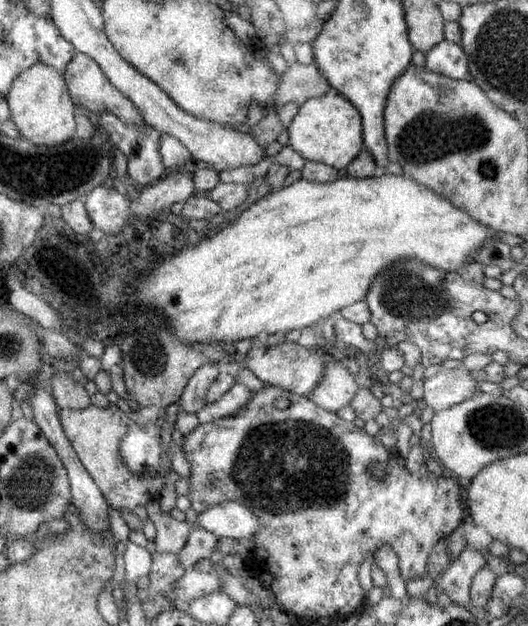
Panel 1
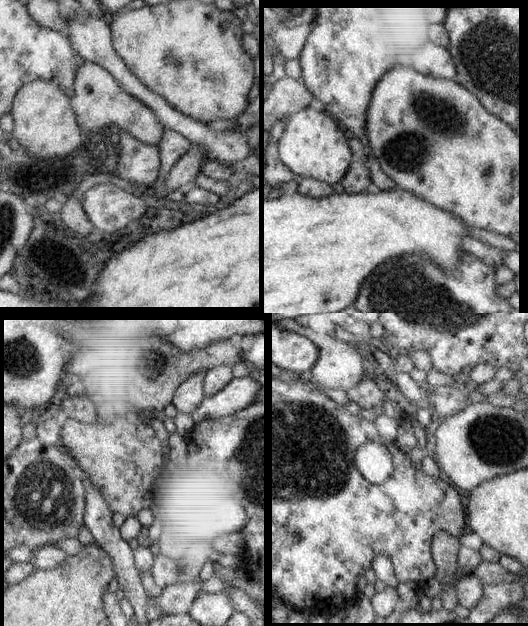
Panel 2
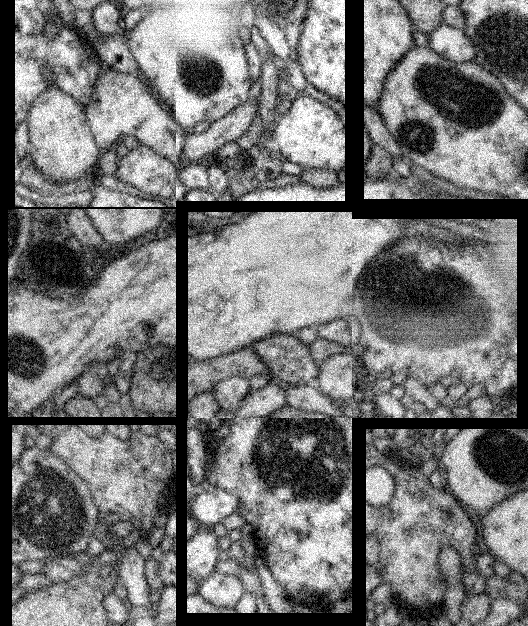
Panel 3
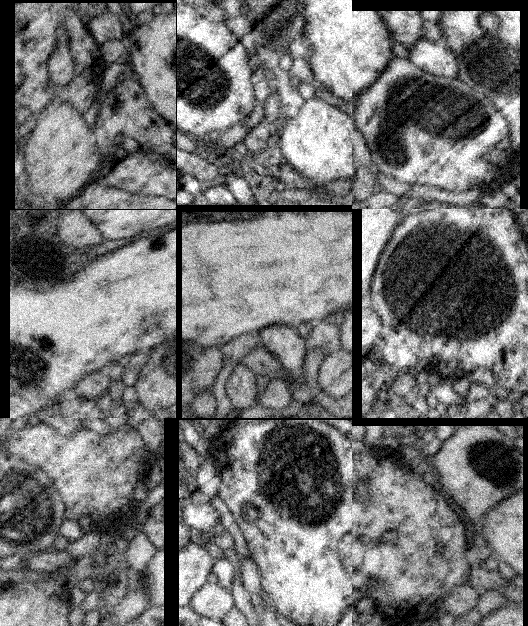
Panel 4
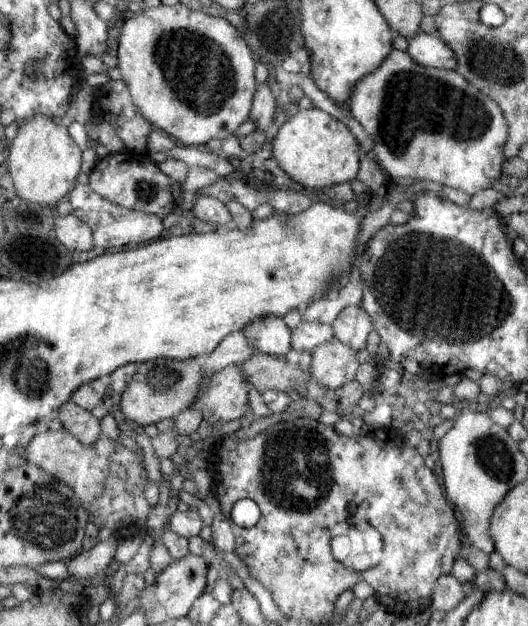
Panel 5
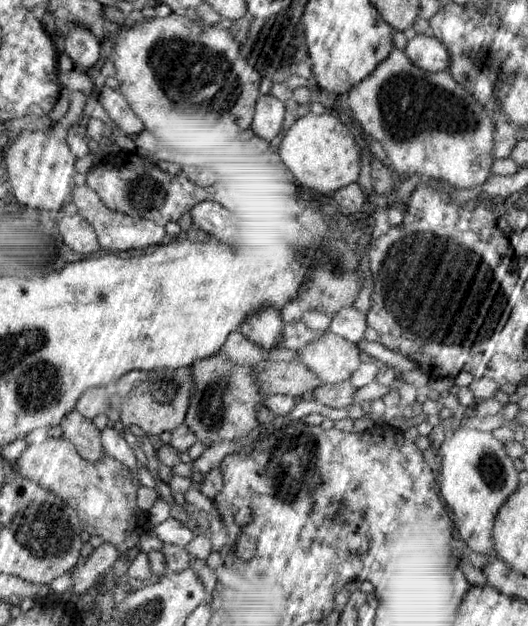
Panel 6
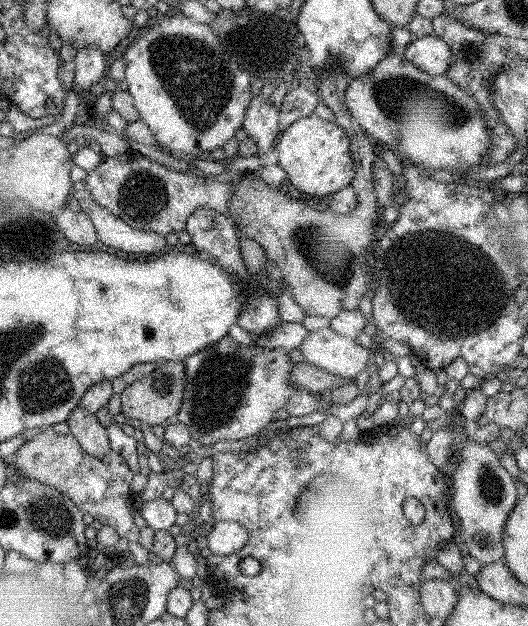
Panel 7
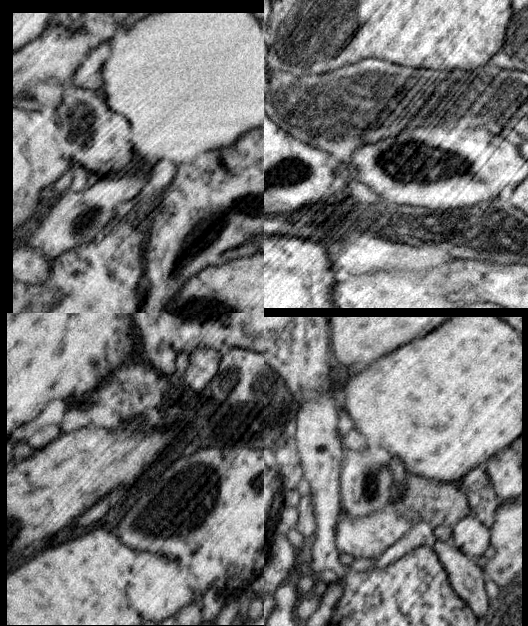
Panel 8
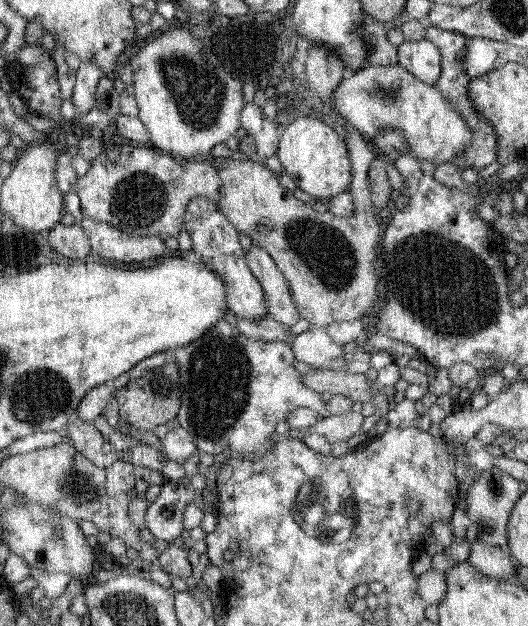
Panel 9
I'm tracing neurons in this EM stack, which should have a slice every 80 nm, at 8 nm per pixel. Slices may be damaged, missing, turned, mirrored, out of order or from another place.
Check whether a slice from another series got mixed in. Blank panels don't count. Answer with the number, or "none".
8

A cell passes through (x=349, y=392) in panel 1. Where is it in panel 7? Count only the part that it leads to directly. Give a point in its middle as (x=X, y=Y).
(x=340, y=355)

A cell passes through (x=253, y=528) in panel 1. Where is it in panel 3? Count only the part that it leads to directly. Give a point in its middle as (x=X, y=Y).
(x=210, y=509)

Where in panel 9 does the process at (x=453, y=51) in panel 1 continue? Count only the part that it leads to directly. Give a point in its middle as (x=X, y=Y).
(x=419, y=57)

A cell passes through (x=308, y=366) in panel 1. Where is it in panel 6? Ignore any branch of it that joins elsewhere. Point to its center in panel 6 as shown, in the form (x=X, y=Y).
(x=266, y=329)

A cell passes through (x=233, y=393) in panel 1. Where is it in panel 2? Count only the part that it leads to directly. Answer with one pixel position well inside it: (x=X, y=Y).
(x=240, y=392)

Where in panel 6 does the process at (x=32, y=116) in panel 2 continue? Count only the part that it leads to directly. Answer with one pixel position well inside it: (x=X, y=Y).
(x=39, y=168)

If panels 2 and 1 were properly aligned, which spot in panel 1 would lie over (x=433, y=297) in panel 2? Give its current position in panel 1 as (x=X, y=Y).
(x=433, y=287)

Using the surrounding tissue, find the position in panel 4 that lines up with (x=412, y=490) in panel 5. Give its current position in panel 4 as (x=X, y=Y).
(x=413, y=502)

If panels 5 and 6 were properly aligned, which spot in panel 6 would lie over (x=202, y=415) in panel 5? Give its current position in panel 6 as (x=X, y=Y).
(x=201, y=425)

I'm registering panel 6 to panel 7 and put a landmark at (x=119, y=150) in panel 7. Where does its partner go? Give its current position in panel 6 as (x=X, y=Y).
(x=117, y=153)

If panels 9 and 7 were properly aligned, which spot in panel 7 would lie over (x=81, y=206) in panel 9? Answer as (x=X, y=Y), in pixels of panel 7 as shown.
(x=86, y=198)

